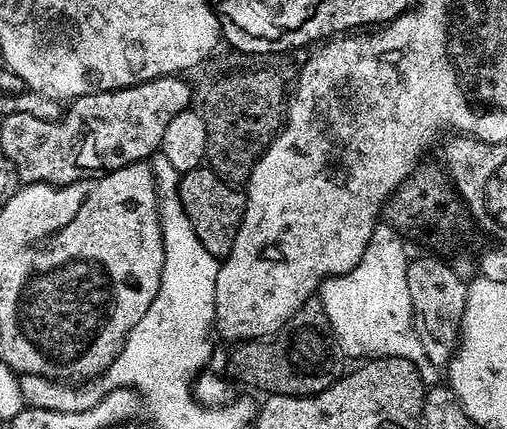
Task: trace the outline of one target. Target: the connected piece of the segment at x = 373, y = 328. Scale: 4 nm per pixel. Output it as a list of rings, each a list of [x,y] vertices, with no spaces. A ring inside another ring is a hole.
[[[387,225],[377,226],[368,242],[366,253],[345,275],[333,275],[320,285],[318,298],[330,317],[341,352],[353,355],[356,361],[365,357],[402,357],[420,371],[426,381],[437,374],[437,367],[426,357],[422,341],[416,336],[416,324],[412,321],[410,285],[406,281],[409,252],[404,252],[401,232]]]

